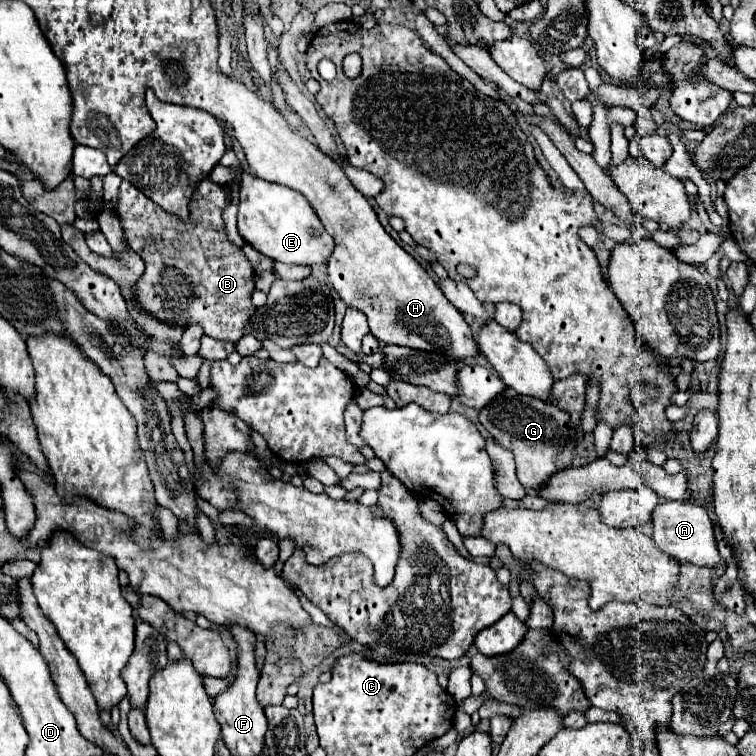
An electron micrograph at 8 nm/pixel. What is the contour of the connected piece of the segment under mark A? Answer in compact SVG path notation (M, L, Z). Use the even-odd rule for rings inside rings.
M660 501L652 513L652 525L652 539L664 553L672 555L676 561L708 567L716 577L722 577L726 573L726 561L718 553L712 521L704 507L694 505L692 501Z

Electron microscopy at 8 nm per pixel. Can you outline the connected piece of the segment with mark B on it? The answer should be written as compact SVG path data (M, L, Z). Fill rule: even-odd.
M208 177L196 187L190 199L190 223L184 223L172 217L170 213L162 211L160 207L156 207L156 203L152 203L142 191L132 187L132 183L128 181L122 181L118 193L118 217L126 233L126 241L134 251L140 253L140 257L146 263L142 277L136 281L132 289L134 305L172 327L178 325L186 329L192 325L200 325L204 329L204 335L212 339L238 343L244 337L244 327L248 319L256 311L256 305L252 303L252 291L256 289L256 285L254 285L254 269L246 259L244 251L234 243L230 243L226 237L226 227L222 219L224 207L226 207L224 187L210 181ZM148 237L154 239L154 243L146 243Z

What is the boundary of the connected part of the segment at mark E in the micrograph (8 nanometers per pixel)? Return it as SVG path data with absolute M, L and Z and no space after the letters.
M248 173L242 175L240 183L238 231L256 251L288 265L326 263L334 251L334 239L328 235L304 195L284 185L252 177Z

